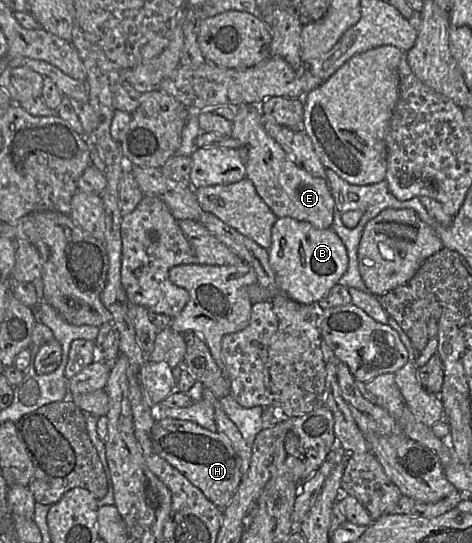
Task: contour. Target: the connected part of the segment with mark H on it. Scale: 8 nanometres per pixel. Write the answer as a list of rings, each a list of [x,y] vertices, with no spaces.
[[[157,418],[151,429],[155,452],[178,470],[219,509],[224,509],[233,497],[240,480],[240,460],[229,439],[188,420]]]

